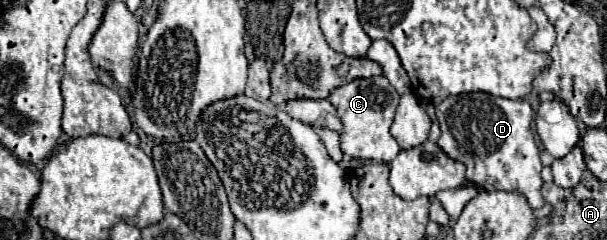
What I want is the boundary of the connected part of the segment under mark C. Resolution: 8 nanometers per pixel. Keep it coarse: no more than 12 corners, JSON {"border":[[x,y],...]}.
{"border":[[383,75],[353,79],[327,99],[345,155],[391,163],[399,93]]}

